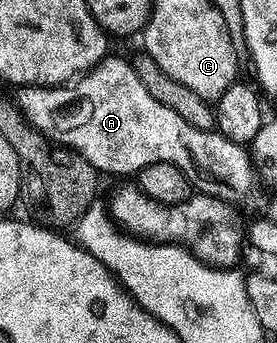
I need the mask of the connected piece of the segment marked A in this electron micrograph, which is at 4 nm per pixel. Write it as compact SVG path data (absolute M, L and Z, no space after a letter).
M114 55L104 57L90 73L62 87L23 87L18 93L17 104L31 125L37 127L56 145L64 145L66 149L79 153L100 174L137 175L149 163L173 163L173 167L177 167L177 171L187 177L192 190L228 203L245 200L255 185L257 170L250 152L244 146L225 139L217 131L198 129L185 123L181 115L176 115L169 111L169 107L157 103L157 99L153 99L153 95L145 91L145 83L137 79L134 64Z

